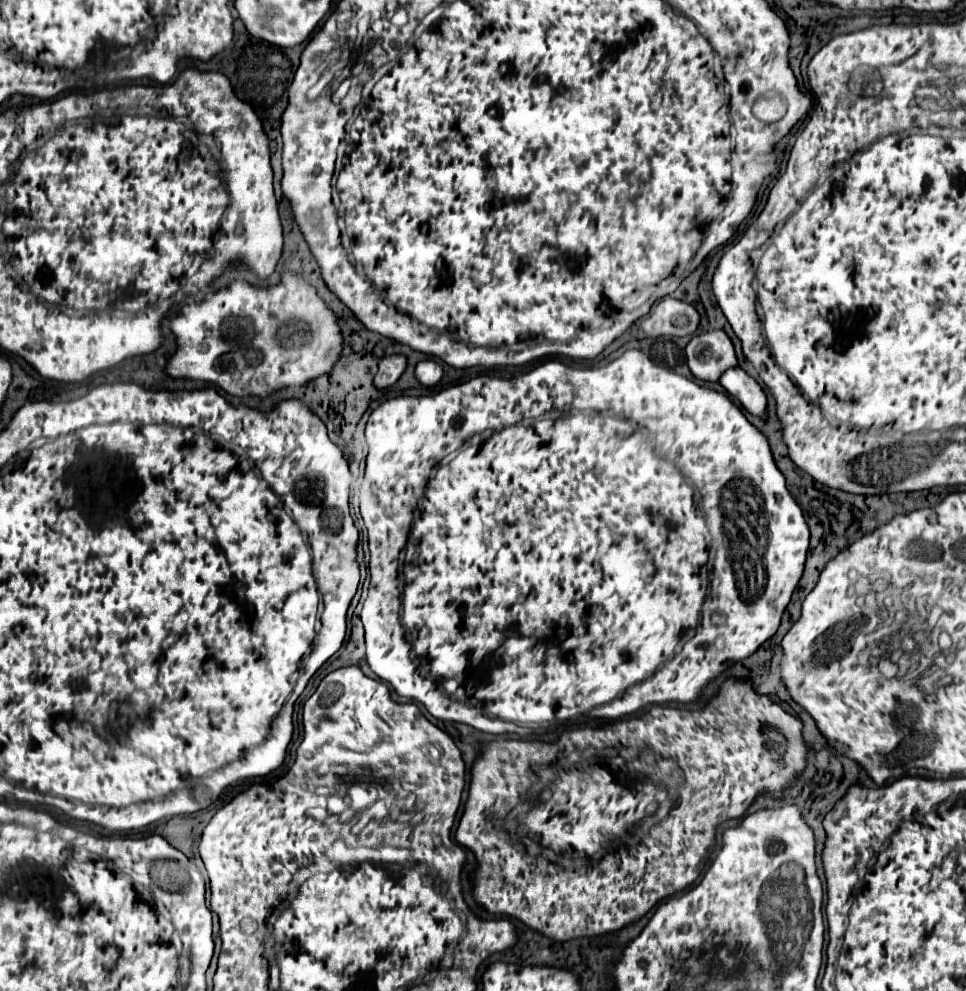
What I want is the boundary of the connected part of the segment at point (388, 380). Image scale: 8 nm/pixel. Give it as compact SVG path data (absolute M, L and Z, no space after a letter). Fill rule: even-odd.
M387 355L379 361L379 371L375 375L375 385L379 389L385 389L389 385L393 385L403 371L407 369L407 359L403 355Z

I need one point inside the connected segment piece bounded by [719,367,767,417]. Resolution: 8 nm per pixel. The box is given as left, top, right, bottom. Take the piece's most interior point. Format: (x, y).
(735, 381)

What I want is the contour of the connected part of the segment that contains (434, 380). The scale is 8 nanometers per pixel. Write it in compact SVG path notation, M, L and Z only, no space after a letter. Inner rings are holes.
M425 359L419 362L415 369L415 377L427 387L433 387L439 383L443 377L443 366L433 359Z

